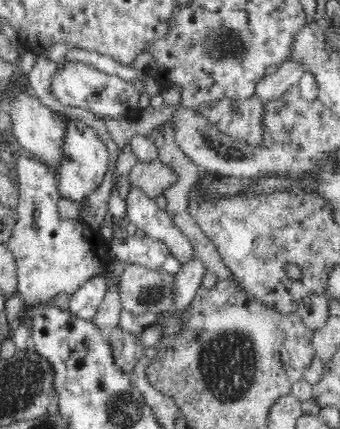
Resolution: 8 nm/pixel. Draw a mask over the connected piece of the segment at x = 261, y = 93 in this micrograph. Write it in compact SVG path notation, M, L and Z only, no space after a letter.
M289 58L257 83L254 95L260 101L275 98L290 86L296 86L304 72L304 64L300 60Z

